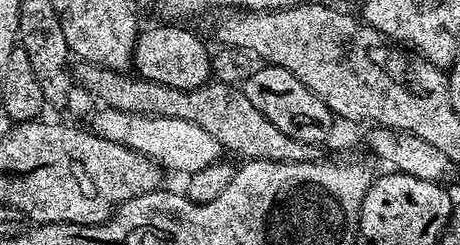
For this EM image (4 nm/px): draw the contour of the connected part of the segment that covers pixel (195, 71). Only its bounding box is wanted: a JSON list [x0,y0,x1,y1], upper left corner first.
[133,24,212,91]

